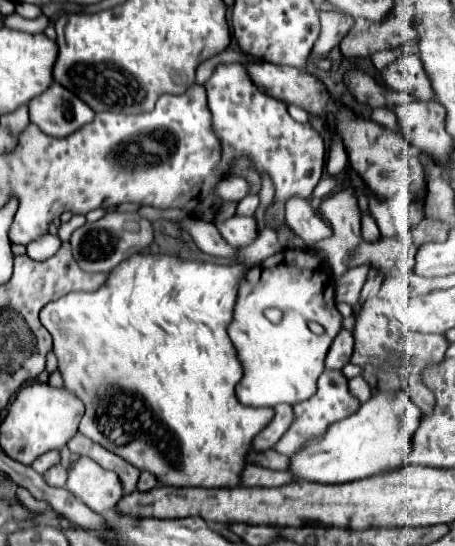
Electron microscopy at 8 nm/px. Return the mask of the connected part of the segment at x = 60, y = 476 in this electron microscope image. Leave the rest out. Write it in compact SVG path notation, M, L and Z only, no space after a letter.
M55 464L55 466L51 466L51 468L43 474L43 478L45 478L47 484L51 484L51 486L65 486L67 468L65 468L63 464Z

